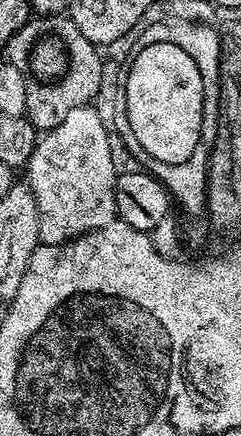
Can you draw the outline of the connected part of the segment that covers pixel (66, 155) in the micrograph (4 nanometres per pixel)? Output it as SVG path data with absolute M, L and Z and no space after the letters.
M92 105L80 106L70 111L63 123L55 129L46 131L37 141L29 161L26 162L26 185L35 196L35 204L41 219L39 220L39 236L47 246L62 246L64 242L72 242L83 234L91 234L102 230L107 224L118 221L115 190L117 188L118 169L111 154L109 128L106 121L99 118Z

